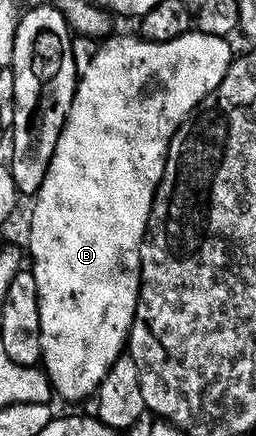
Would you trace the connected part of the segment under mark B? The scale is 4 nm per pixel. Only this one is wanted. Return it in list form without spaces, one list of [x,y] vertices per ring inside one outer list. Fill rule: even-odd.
[[[192,30],[187,36],[176,38],[172,42],[153,44],[137,35],[118,36],[107,39],[99,47],[92,59],[92,64],[80,72],[78,89],[72,102],[72,110],[66,119],[48,178],[38,191],[34,204],[34,217],[30,220],[29,259],[34,259],[32,271],[36,278],[36,290],[40,302],[40,338],[42,339],[42,363],[53,391],[66,400],[86,400],[97,393],[98,387],[108,378],[108,370],[127,351],[130,343],[130,331],[138,319],[138,299],[142,293],[142,242],[146,239],[146,227],[150,225],[150,215],[154,205],[154,195],[158,193],[160,182],[166,173],[166,156],[170,152],[170,143],[180,126],[201,109],[202,104],[224,82],[228,70],[234,65],[236,52],[230,49],[231,41],[224,36],[209,36]]]

